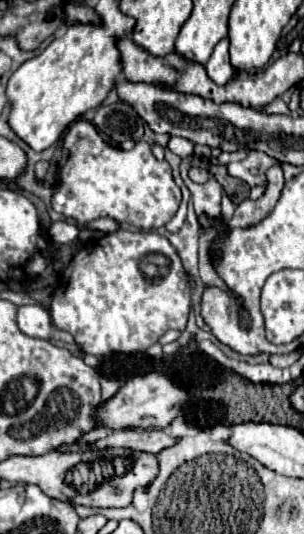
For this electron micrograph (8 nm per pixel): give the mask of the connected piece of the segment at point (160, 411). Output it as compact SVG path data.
M150 372L144 376L130 378L116 396L112 396L108 402L102 402L102 408L98 408L98 420L102 426L108 426L112 430L122 428L164 428L168 426L176 416L182 414L182 406L188 402L188 392L176 386L166 374L162 372Z

